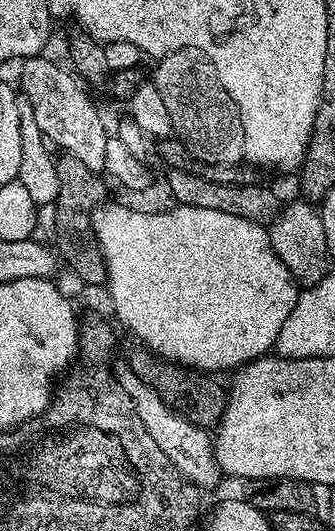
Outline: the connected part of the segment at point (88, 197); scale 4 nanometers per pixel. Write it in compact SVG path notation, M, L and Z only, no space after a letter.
M70 155L60 156L55 166L57 167L57 199L53 202L56 241L54 244L57 246L58 256L62 260L63 257L67 260L66 268L70 272L81 275L84 286L106 286L107 268L103 253L99 250L99 241L91 226L91 213L108 200L108 182L96 170L85 167L81 159Z

